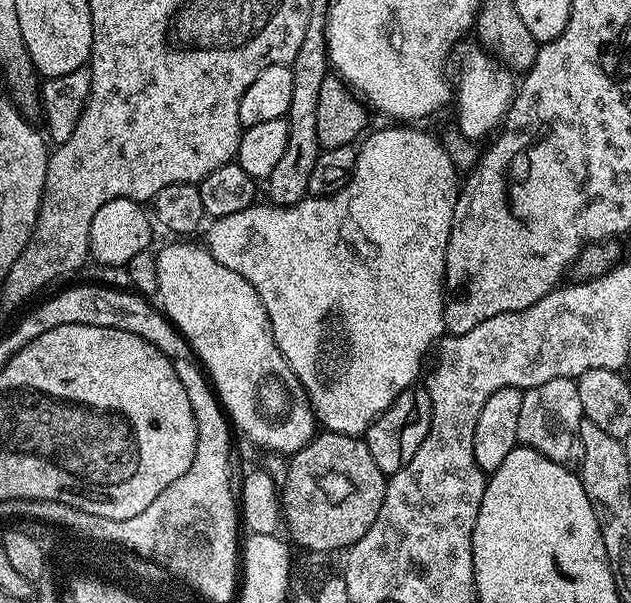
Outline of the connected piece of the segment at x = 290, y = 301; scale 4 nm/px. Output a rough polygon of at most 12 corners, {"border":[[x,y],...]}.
{"border":[[371,130],[336,194],[205,228],[326,431],[446,331],[460,171]]}

